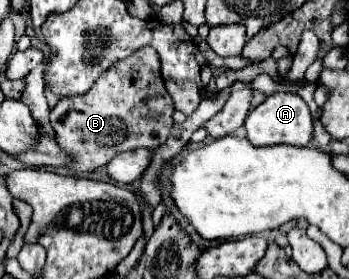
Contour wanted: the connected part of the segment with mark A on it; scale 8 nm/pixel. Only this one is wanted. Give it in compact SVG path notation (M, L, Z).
M273 93L269 95L259 107L253 107L245 119L245 129L247 129L247 139L253 145L295 145L295 147L307 147L311 135L313 135L313 125L311 125L311 113L307 103L297 95L297 93Z

